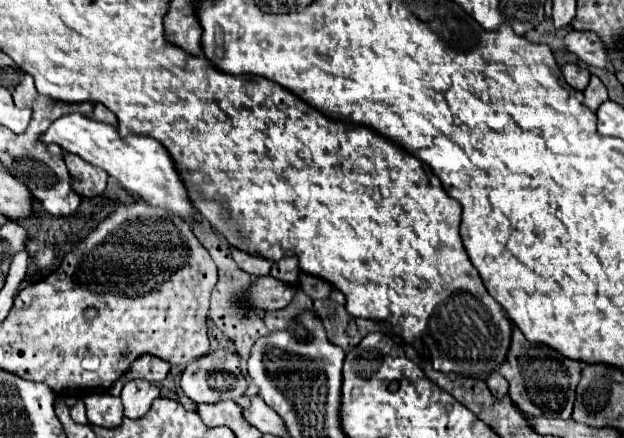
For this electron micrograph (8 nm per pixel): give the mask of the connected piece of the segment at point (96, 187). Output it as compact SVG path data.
M65 154L65 164L73 176L73 188L85 198L93 198L103 194L107 186L105 170L97 170L97 166L89 166L89 162L77 158L75 154Z

